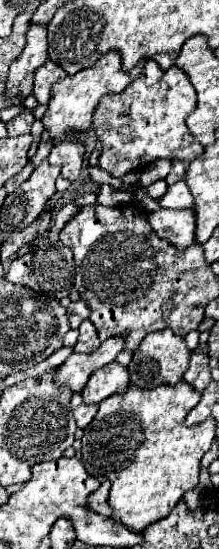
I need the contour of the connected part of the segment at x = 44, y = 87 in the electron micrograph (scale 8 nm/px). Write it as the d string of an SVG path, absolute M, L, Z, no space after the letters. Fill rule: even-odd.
M45 61L45 65L41 65L35 73L35 85L33 85L33 95L39 103L47 103L49 101L49 91L51 91L51 85L57 83L59 79L67 77L67 73L55 65L53 61Z

